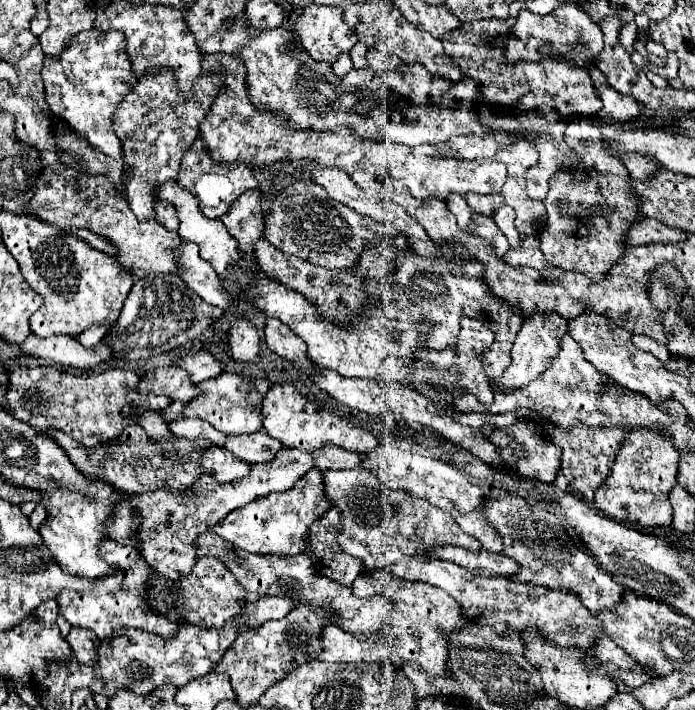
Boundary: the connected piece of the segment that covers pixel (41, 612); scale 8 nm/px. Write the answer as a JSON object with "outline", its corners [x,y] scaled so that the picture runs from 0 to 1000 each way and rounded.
{"outline":[[[81,845],[60,848],[60,851],[46,862],[46,870],[52,870],[52,876],[63,876],[66,882],[78,879],[81,870],[83,870],[83,851],[81,851]]]}

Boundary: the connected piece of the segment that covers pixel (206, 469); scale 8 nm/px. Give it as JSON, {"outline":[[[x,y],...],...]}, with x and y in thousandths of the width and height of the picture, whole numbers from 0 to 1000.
{"outline":[[[311,628],[294,634],[285,654],[291,659],[291,668],[305,668],[305,673],[311,673],[317,682],[351,673],[351,668],[357,668],[360,662],[354,651],[342,648],[328,634]]]}

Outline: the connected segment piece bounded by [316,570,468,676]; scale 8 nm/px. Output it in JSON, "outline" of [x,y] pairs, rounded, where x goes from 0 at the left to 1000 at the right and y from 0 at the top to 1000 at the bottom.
{"outline":[[[538,803],[538,806],[518,808],[518,814],[512,814],[512,820],[506,825],[506,834],[512,834],[512,839],[527,839],[527,842],[553,834],[553,839],[561,842],[567,862],[564,862],[564,870],[558,873],[555,893],[547,899],[547,904],[544,904],[544,899],[515,901],[483,882],[472,882],[460,890],[463,915],[455,924],[455,930],[501,932],[501,935],[555,932],[555,935],[567,935],[567,938],[576,938],[576,932],[581,932],[581,930],[596,930],[619,952],[639,949],[639,938],[642,938],[642,927],[645,927],[645,901],[639,893],[647,893],[653,885],[673,876],[665,868],[662,854],[653,842],[647,842],[639,831],[633,831],[622,823],[573,814],[555,803]]]}

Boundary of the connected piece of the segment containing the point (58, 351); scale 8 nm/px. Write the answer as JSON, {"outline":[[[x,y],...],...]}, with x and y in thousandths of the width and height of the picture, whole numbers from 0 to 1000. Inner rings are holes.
{"outline":[[[40,470],[40,476],[26,485],[29,496],[46,504],[72,507],[86,515],[104,515],[104,518],[129,518],[150,507],[158,507],[158,493],[147,485],[135,490],[121,490],[106,476],[98,473],[75,473],[75,476],[58,476],[52,470]]]}

